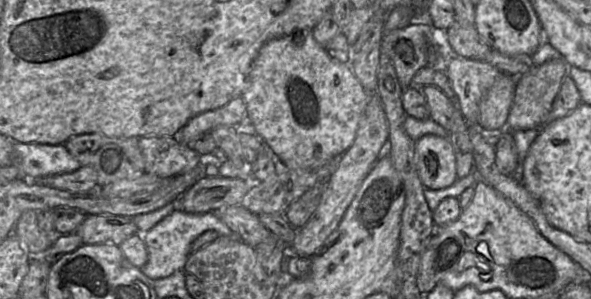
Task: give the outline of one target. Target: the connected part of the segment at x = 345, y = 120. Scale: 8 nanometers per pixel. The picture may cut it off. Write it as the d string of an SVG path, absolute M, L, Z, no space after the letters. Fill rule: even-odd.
M311 30L267 41L253 61L249 86L243 92L247 109L247 126L266 143L288 168L312 169L332 158L340 158L355 140L360 120L366 109L369 93L355 76L350 64L331 58L313 37Z

